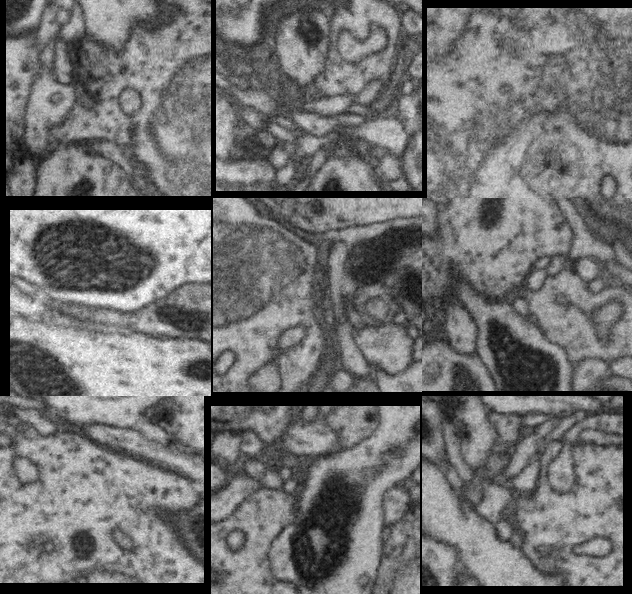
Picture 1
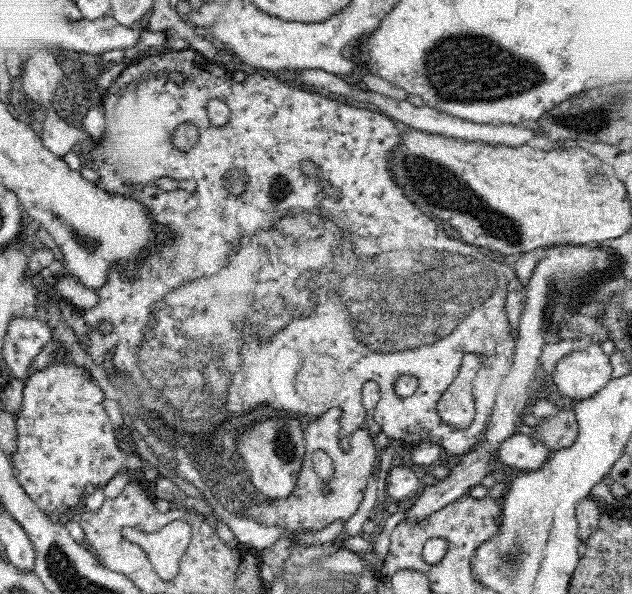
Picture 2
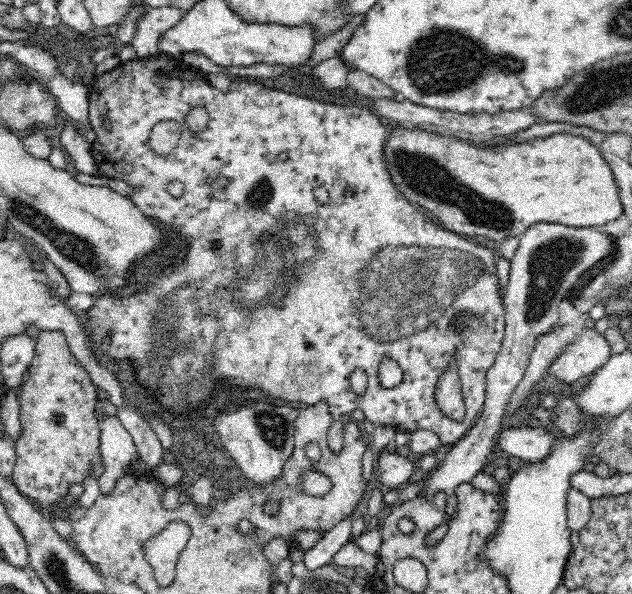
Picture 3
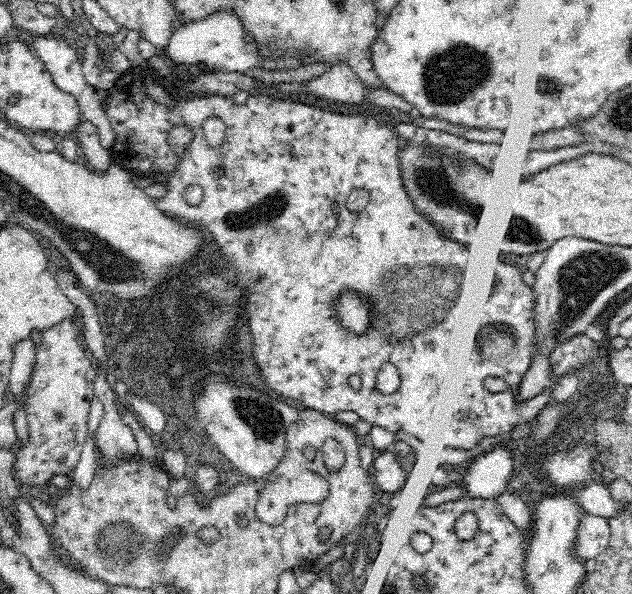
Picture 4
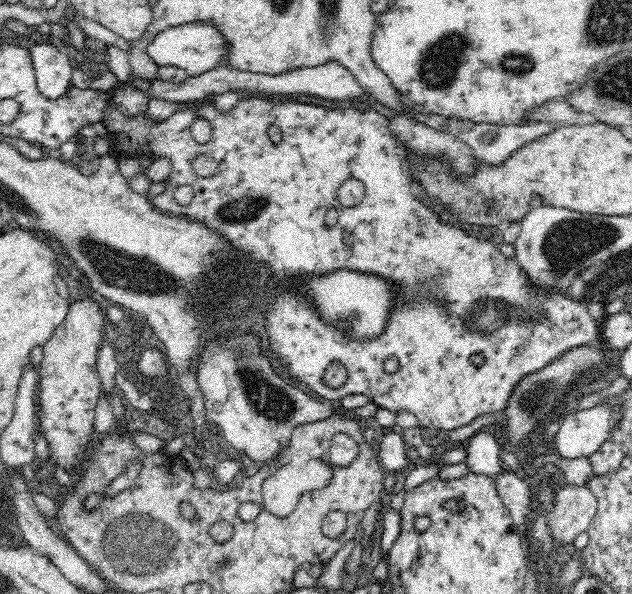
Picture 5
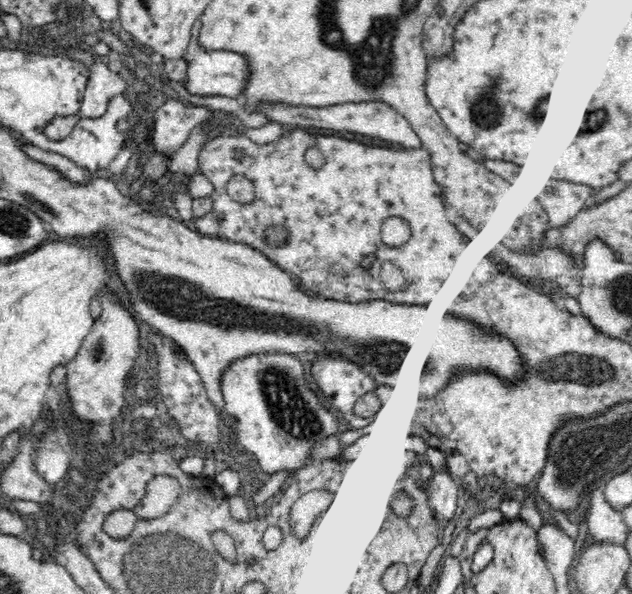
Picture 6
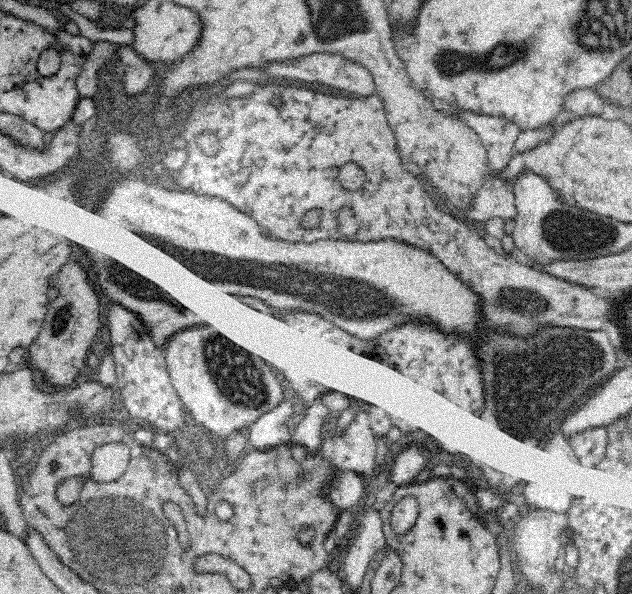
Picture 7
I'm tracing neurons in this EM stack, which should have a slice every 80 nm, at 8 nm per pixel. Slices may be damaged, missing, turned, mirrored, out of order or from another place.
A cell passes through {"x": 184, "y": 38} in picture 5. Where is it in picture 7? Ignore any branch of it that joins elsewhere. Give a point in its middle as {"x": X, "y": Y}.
{"x": 164, "y": 33}

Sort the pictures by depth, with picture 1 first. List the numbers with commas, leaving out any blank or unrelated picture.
1, 2, 3, 4, 5, 6, 7

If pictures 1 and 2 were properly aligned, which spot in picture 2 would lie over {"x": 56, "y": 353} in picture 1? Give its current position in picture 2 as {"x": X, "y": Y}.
{"x": 444, "y": 161}

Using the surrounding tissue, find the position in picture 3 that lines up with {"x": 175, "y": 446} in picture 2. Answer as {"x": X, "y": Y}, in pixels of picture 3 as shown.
{"x": 167, "y": 445}

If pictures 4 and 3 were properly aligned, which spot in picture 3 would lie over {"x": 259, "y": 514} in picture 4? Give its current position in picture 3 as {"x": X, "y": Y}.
{"x": 259, "y": 511}

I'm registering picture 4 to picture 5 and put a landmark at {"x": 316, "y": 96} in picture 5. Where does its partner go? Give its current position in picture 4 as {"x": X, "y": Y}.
{"x": 326, "y": 107}

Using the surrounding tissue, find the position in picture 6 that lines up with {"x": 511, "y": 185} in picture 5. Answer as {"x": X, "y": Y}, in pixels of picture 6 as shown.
{"x": 574, "y": 238}

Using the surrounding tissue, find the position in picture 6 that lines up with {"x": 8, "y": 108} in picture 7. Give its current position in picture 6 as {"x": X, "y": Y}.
{"x": 54, "y": 154}

